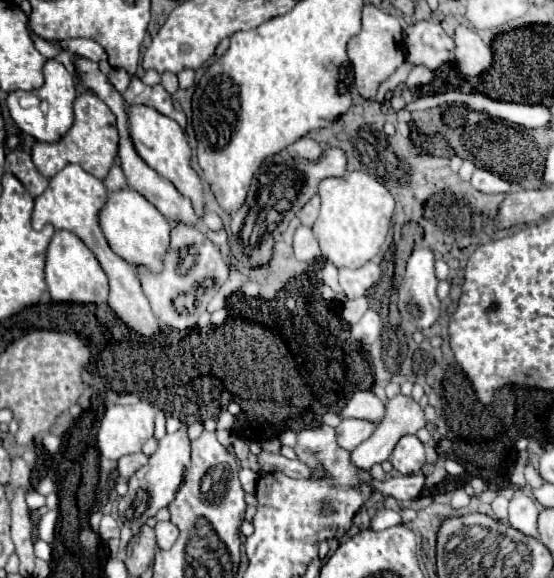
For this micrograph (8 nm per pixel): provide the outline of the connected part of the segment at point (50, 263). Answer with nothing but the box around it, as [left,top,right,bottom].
[45,230,109,304]

